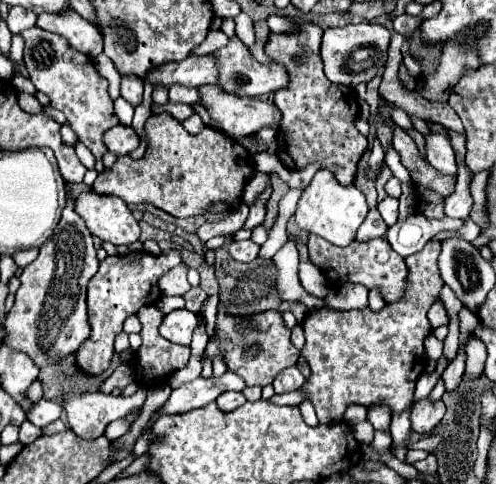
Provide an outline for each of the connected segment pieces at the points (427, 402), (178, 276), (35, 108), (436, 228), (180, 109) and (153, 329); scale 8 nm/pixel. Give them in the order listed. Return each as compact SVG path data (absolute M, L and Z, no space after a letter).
M423 397L421 401L417 401L411 409L411 423L413 423L413 431L417 433L429 433L445 415L445 405L443 401L433 401L429 397Z
M179 263L177 267L173 267L171 271L167 271L161 279L159 279L159 287L165 295L185 295L191 287L187 283L187 271L191 267L187 263Z
M20 92L18 95L19 106L28 113L38 114L43 111L42 105L39 103L37 98L26 92Z
M419 213L411 215L405 221L397 221L393 227L387 231L387 241L391 247L401 253L403 257L409 257L411 253L417 253L425 247L425 243L435 237L439 231L445 229L459 229L463 227L465 221L461 219L427 219Z
M153 102L151 108L152 114L168 112L180 122L183 122L194 114L194 111L192 110L191 106L187 104L173 105L172 103L167 102L164 105L157 105Z
M147 305L147 307L141 307L139 313L137 313L143 329L141 329L141 337L143 337L143 343L141 347L135 351L135 379L141 387L149 389L157 383L163 383L167 381L175 371L187 367L189 359L191 359L191 347L183 347L183 345L175 345L167 339L161 337L159 333L159 327L161 327L161 321L163 321L163 313L155 307L155 305Z

